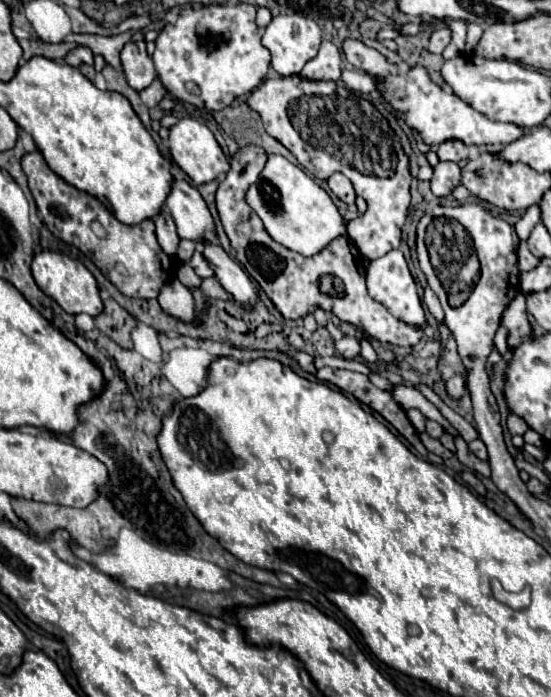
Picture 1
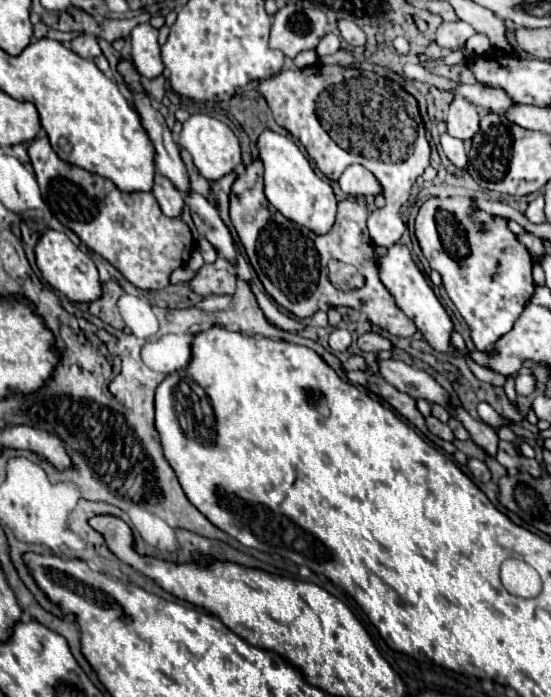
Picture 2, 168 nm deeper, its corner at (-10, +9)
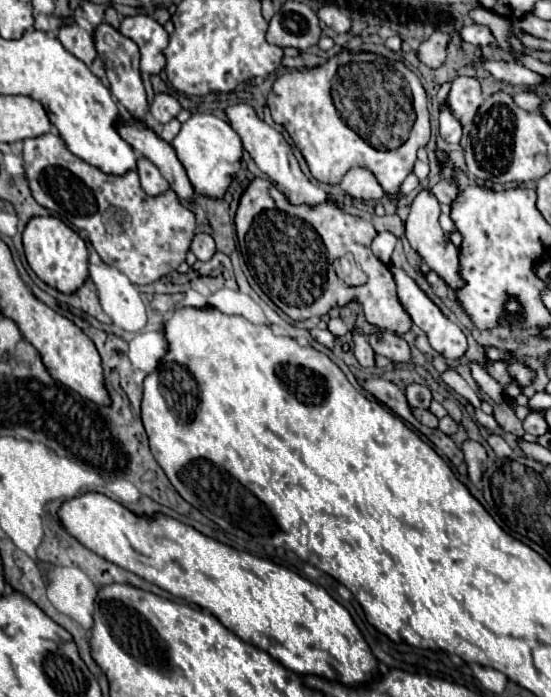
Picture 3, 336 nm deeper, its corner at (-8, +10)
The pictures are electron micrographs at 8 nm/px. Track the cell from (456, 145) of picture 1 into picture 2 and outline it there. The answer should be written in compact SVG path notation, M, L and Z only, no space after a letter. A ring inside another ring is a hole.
M455 98L447 116L447 132L459 140L471 140L479 132L479 112L477 108L461 98Z

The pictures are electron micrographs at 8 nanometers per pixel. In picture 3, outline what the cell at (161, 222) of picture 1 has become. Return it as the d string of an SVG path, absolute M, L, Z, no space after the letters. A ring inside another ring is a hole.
M139 157L137 159L137 175L141 179L141 187L147 195L161 195L169 183L165 181L165 177L159 173L159 169L145 157Z

